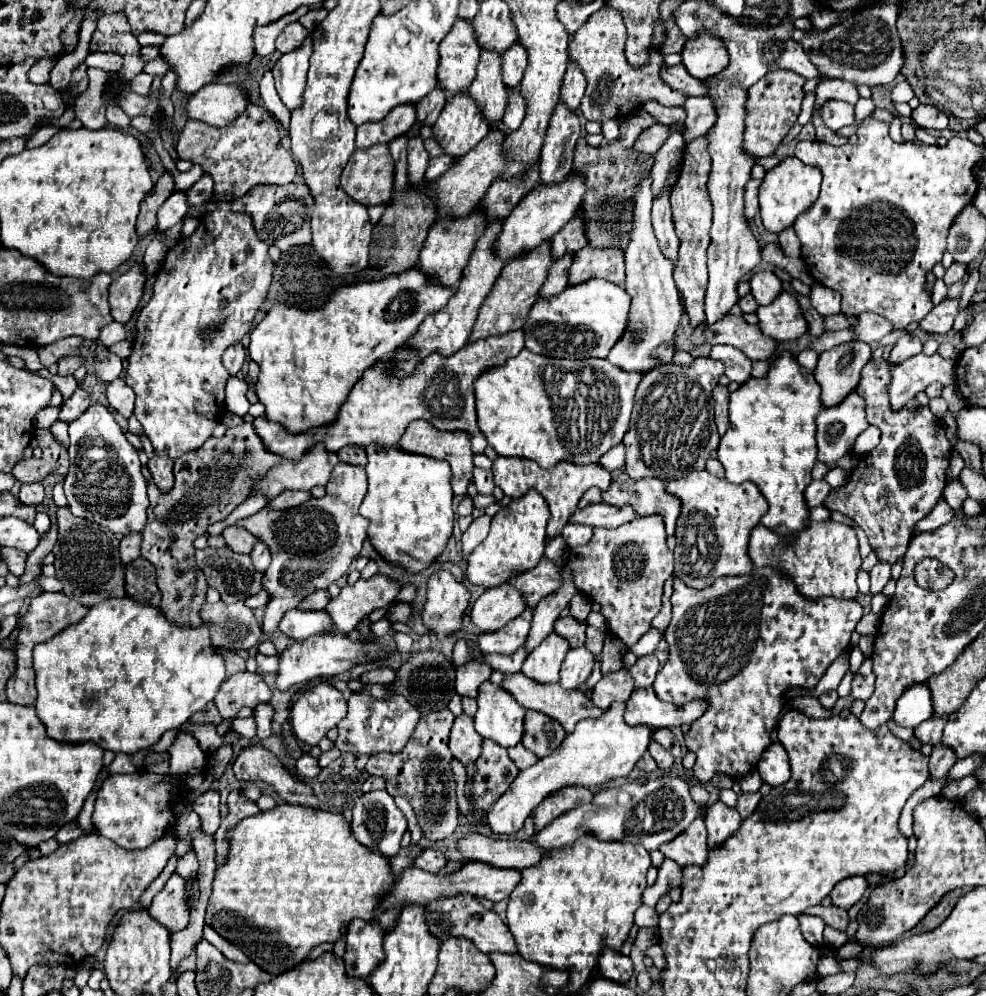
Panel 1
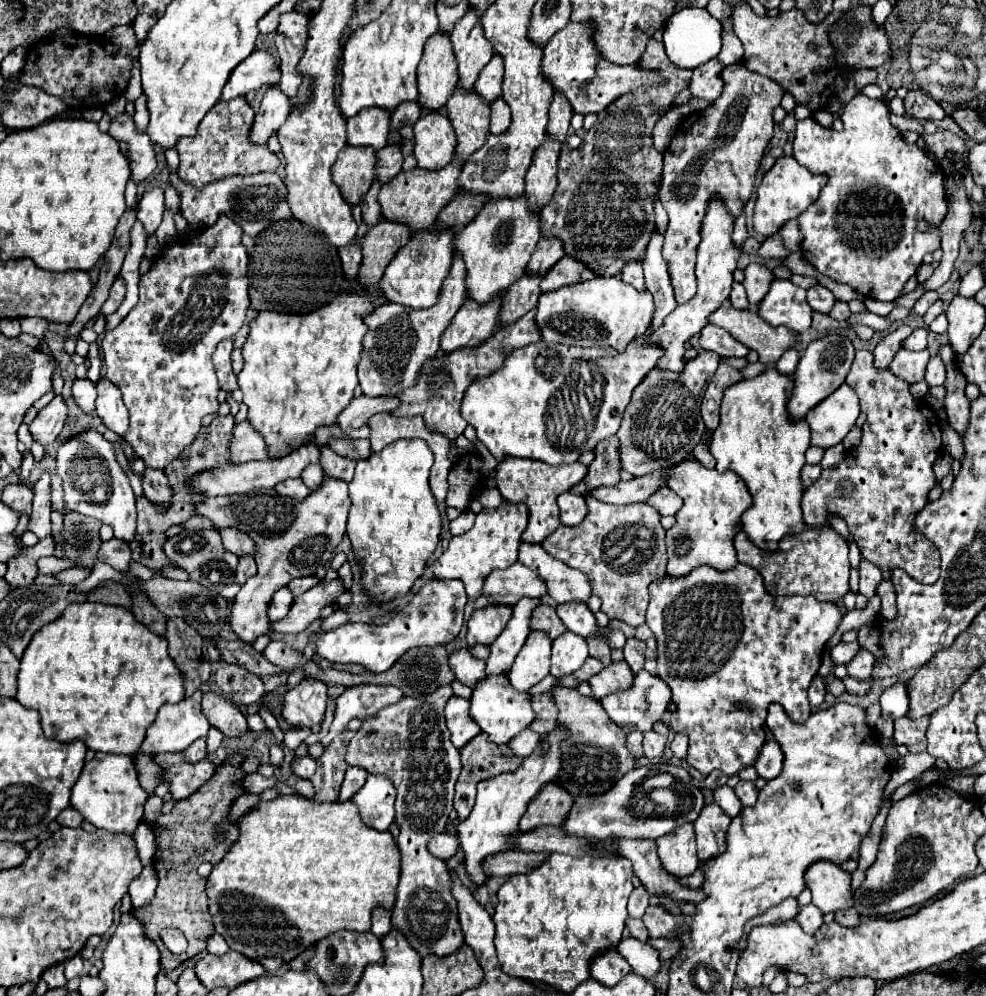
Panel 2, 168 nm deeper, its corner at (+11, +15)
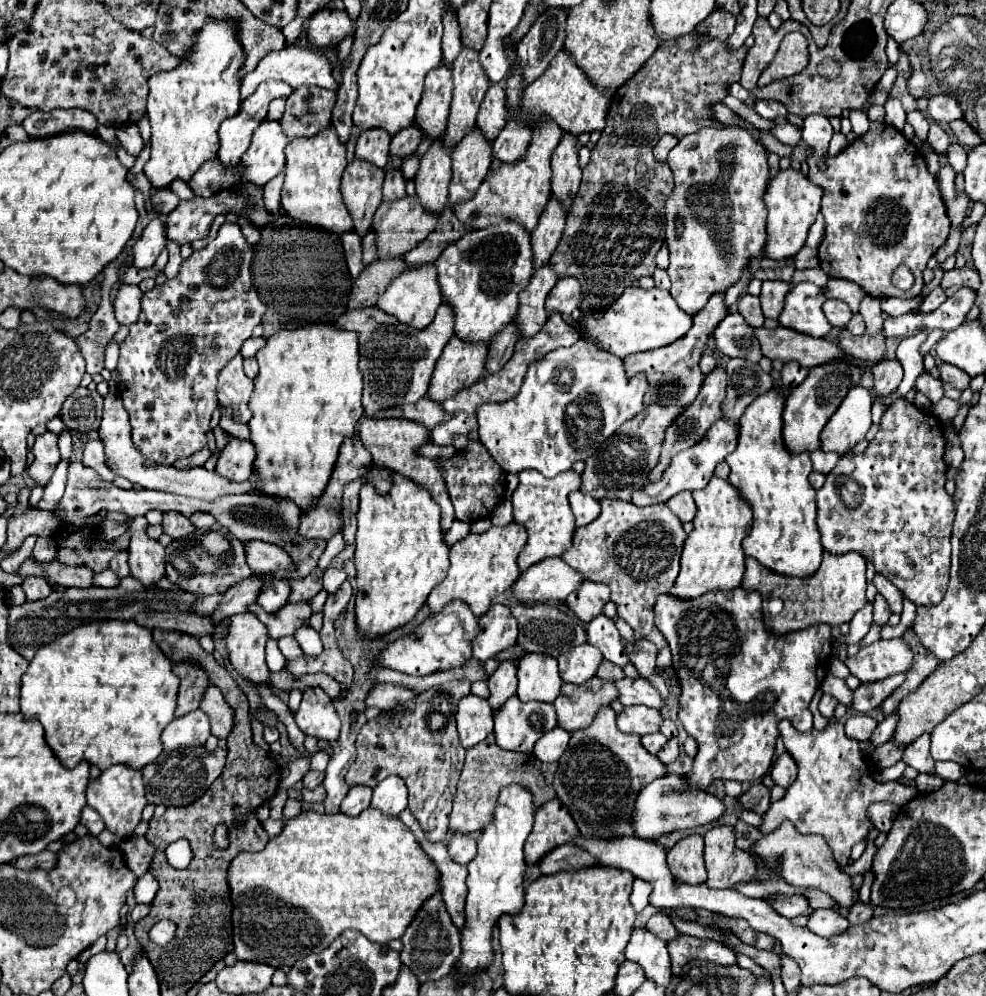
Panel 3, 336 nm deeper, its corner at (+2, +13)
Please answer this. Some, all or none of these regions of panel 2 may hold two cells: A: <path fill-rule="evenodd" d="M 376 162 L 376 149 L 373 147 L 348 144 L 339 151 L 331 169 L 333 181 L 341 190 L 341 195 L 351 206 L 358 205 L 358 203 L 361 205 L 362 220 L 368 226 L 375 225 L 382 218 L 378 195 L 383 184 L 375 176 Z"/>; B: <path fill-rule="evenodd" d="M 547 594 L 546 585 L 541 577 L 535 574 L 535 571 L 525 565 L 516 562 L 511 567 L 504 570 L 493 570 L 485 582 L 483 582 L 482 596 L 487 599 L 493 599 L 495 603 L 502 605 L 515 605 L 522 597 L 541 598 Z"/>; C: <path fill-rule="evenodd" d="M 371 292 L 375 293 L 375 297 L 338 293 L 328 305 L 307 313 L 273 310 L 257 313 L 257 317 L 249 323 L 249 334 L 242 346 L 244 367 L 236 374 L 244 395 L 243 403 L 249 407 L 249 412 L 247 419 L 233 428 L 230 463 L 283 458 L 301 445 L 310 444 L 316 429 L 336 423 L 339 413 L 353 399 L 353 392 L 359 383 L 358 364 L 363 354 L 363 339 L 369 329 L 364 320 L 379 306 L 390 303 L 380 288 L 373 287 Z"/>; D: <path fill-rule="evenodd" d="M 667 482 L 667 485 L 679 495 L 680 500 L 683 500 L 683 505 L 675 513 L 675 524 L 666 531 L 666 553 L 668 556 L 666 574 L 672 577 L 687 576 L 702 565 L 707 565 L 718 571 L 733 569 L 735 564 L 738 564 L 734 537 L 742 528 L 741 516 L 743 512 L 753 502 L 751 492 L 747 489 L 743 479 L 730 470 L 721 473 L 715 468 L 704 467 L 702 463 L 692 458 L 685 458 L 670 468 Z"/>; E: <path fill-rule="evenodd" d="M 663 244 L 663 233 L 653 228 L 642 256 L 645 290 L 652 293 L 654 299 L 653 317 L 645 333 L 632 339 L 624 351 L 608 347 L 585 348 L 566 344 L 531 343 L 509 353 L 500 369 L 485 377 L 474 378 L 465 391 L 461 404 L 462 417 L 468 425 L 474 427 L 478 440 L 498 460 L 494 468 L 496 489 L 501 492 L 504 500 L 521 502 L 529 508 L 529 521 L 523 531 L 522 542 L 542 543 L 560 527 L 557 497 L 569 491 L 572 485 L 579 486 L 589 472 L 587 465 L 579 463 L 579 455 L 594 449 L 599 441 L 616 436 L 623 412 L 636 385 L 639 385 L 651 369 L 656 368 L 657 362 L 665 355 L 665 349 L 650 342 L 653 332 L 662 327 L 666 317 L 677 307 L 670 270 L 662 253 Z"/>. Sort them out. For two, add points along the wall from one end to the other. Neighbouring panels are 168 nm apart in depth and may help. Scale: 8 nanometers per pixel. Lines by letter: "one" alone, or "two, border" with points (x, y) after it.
A: two, border (374, 175), (367, 189), (360, 203)
B: one
C: two, border (247, 419), (262, 437), (268, 446), (269, 454), (273, 458)
D: one
E: two, border (498, 460), (503, 456), (512, 455), (538, 459), (549, 464), (577, 461)

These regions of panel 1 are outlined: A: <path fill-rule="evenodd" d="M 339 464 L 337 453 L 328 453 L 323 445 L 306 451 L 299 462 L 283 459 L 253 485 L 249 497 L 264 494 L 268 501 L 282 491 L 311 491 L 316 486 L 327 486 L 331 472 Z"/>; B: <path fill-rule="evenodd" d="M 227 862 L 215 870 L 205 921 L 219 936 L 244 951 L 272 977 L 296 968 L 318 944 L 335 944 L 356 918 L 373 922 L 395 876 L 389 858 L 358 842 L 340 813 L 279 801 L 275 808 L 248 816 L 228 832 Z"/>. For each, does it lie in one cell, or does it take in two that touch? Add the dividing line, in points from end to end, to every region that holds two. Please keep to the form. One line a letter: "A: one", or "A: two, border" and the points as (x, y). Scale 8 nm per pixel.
A: one
B: one

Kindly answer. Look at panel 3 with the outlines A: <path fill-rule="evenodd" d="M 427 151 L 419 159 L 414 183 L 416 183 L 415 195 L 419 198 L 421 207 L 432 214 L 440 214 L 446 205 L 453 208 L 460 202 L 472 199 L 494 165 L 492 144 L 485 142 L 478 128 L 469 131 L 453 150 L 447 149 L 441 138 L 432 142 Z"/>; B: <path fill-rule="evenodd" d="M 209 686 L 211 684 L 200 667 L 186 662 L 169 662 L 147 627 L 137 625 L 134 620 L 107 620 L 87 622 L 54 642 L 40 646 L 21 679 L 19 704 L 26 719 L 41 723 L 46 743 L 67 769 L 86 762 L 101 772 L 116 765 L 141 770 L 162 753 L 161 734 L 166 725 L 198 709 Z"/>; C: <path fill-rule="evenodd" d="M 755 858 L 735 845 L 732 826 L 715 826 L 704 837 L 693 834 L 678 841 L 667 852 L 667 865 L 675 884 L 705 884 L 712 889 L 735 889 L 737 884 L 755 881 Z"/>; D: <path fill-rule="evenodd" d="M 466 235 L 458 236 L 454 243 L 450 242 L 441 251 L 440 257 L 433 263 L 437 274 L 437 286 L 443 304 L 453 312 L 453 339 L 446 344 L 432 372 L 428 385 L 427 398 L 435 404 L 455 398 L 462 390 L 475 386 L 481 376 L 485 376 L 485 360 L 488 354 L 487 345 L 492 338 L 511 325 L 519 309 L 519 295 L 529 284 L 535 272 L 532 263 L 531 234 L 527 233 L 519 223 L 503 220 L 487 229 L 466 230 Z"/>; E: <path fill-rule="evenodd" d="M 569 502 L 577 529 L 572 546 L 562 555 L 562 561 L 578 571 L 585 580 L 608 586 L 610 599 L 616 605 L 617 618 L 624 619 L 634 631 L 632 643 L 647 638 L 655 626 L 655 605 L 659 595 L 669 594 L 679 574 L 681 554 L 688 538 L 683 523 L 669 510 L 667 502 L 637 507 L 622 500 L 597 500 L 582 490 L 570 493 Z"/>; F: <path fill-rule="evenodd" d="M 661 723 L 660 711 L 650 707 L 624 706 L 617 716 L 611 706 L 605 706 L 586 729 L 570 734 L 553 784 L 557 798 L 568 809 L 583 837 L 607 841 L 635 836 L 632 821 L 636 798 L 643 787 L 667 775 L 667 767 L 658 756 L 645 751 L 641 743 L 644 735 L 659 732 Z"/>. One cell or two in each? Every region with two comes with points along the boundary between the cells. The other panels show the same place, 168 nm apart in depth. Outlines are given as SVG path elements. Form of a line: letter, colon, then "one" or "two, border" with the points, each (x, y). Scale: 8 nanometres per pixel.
A: two, border (451, 150), (451, 173), (447, 185), (447, 204)
B: two, border (173, 664), (172, 671), (178, 679), (176, 705), (173, 710), (175, 717)
C: two, border (703, 837), (704, 847), (702, 856), (706, 871), (705, 884)
D: two, border (454, 337), (467, 341), (470, 344), (486, 345)
E: two, border (599, 500), (599, 514), (589, 523), (577, 528)
F: two, border (617, 716), (615, 721), (620, 730), (624, 733), (636, 734), (640, 737)

